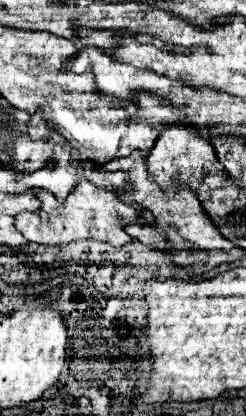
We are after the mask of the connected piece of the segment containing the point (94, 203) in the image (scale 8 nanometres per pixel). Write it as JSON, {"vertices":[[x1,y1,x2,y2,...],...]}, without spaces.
{"vertices":[[80,179,76,191,72,191,72,195,68,195,64,203,58,203,56,197,48,193,38,193,38,197,42,199,42,209,34,213,16,215,16,229,28,241,50,245,50,247,66,245,78,239,96,239,102,243,110,243,114,247,124,247,126,243,132,241,132,237,124,231,124,227,132,223,144,223,148,221,148,215,150,215,148,211,146,213,136,211,134,207,126,205,118,195,98,189,86,179]]}

